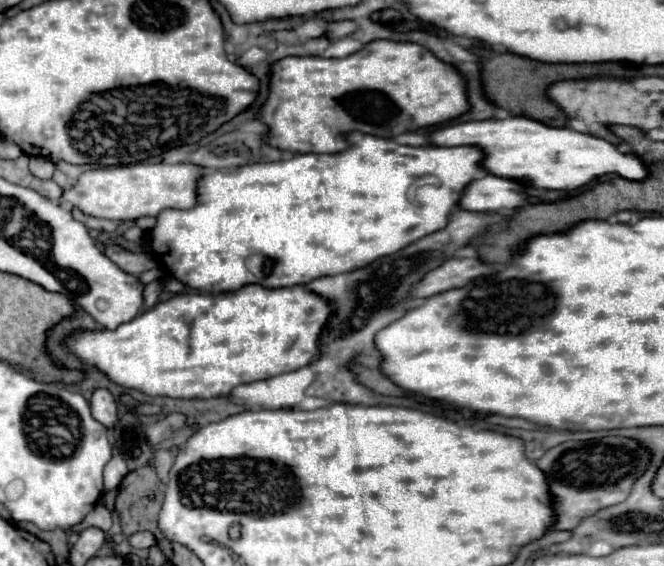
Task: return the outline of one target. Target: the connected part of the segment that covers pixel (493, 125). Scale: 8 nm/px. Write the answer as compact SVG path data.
M506 117L506 119L486 119L486 121L466 121L466 123L452 123L446 127L440 127L436 131L432 131L428 135L432 145L470 145L470 147L478 147L484 153L484 161L480 163L482 169L486 173L504 177L504 179L514 179L514 181L522 181L522 183L530 183L532 187L540 187L540 189L562 189L562 191L572 191L576 187L586 185L588 181L592 181L592 177L602 177L608 171L610 173L618 173L624 179L632 179L632 181L642 181L648 177L648 169L646 165L630 153L620 153L612 143L598 139L594 135L588 133L576 133L570 129L558 129L558 127L548 127L542 125L534 119L528 117Z

